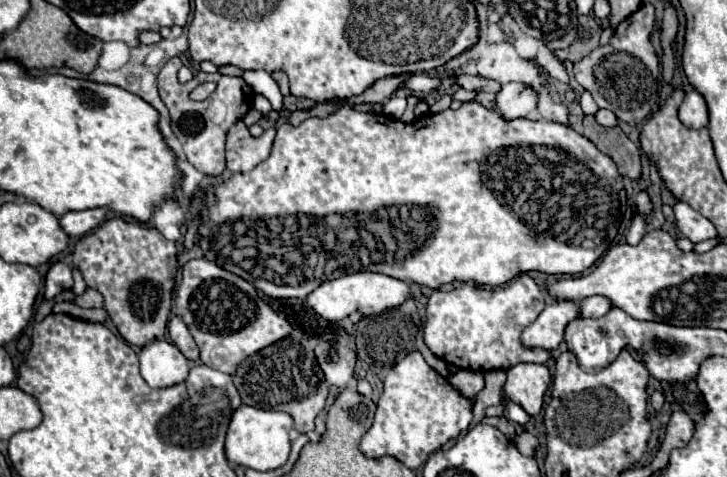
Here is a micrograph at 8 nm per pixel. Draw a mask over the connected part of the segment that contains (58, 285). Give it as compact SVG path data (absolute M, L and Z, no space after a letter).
M53 263L51 269L45 275L45 299L53 299L65 289L73 287L73 277L71 277L71 267L65 263Z

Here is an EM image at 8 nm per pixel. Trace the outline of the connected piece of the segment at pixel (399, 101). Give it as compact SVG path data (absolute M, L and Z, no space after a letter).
M397 93L397 95L393 95L393 97L383 105L383 113L385 113L387 117L399 119L399 117L403 115L405 107L407 107L407 97L401 95L401 93Z

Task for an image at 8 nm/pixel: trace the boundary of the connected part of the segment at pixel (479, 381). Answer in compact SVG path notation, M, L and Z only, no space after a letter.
M459 371L449 377L449 383L465 397L475 397L483 389L483 375L479 371Z

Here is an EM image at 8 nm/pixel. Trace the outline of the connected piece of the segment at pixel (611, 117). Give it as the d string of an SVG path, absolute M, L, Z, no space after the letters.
M599 109L599 113L595 115L595 119L603 127L615 127L615 125L619 125L619 119L615 117L615 113L611 113L607 109Z

